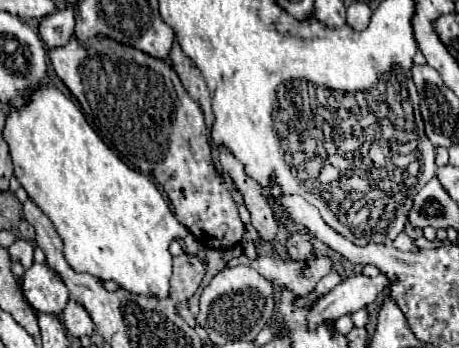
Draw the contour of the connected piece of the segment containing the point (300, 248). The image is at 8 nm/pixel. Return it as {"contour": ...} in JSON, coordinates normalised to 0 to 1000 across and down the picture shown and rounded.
{"contour":[[[638,675],[638,681],[630,681],[625,721],[630,721],[634,744],[651,744],[651,750],[673,744],[673,733],[678,733],[673,681],[669,675]]]}

